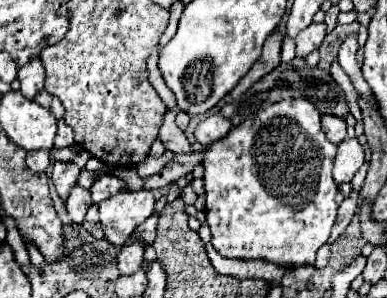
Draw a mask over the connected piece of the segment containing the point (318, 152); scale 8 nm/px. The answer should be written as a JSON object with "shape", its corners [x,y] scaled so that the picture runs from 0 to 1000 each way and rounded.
{"shape":[[[752,329],[695,356],[628,416],[607,423],[581,463],[550,477],[530,537],[530,725],[545,765],[545,819],[581,866],[685,872],[731,899],[814,879],[819,839],[850,805],[871,725],[871,617],[855,591],[871,490],[855,483],[824,409],[829,383],[809,342]]]}

